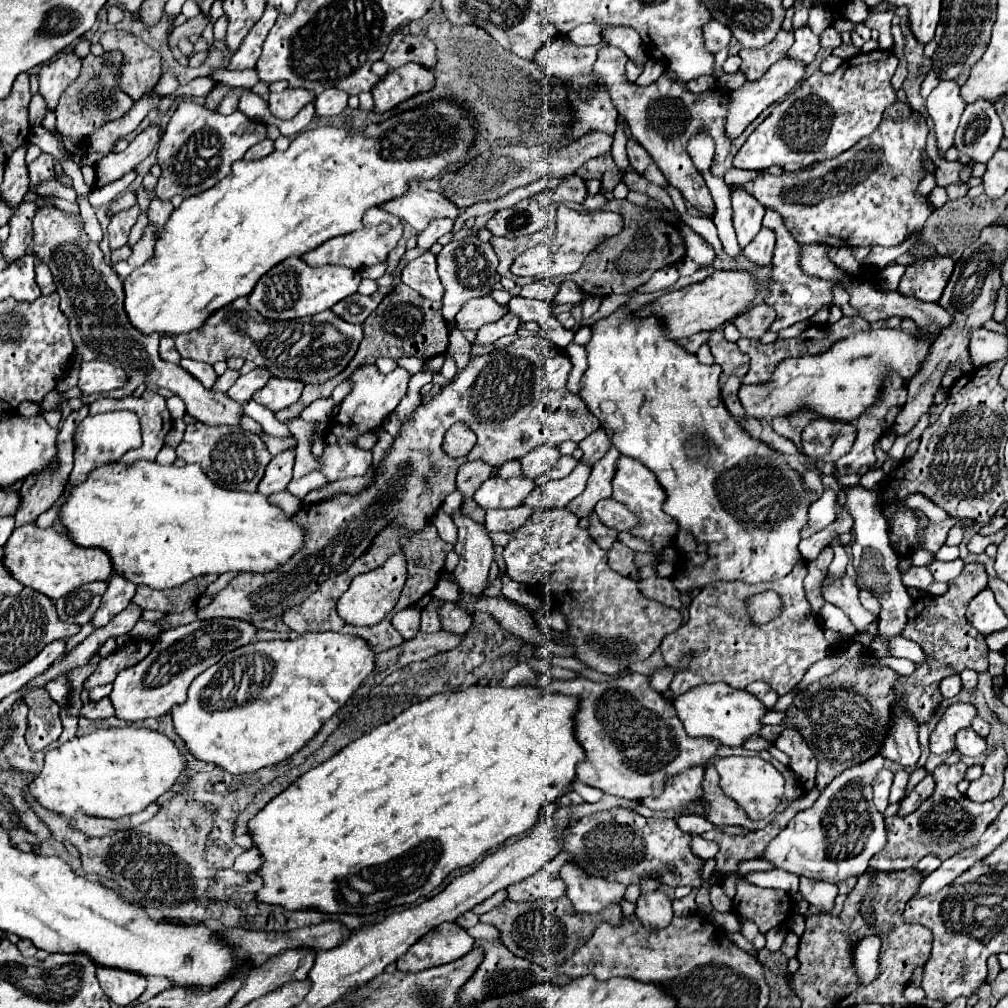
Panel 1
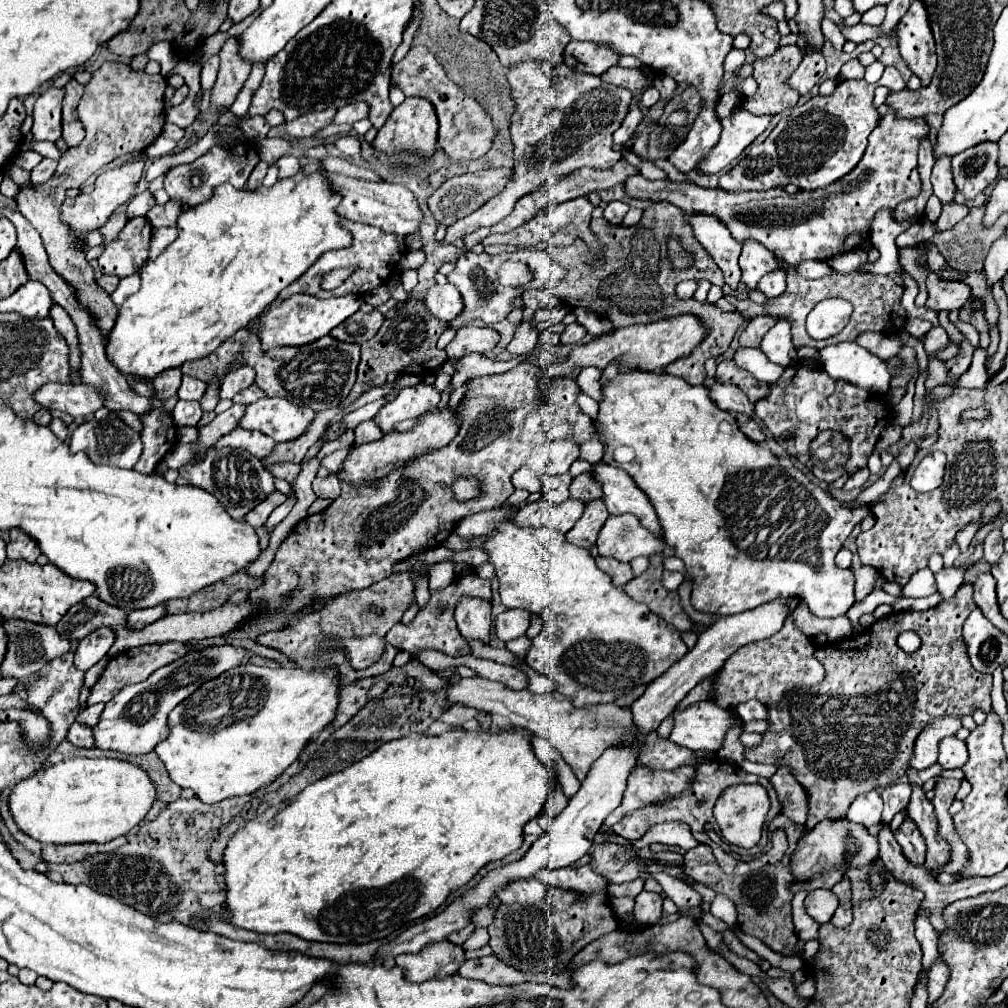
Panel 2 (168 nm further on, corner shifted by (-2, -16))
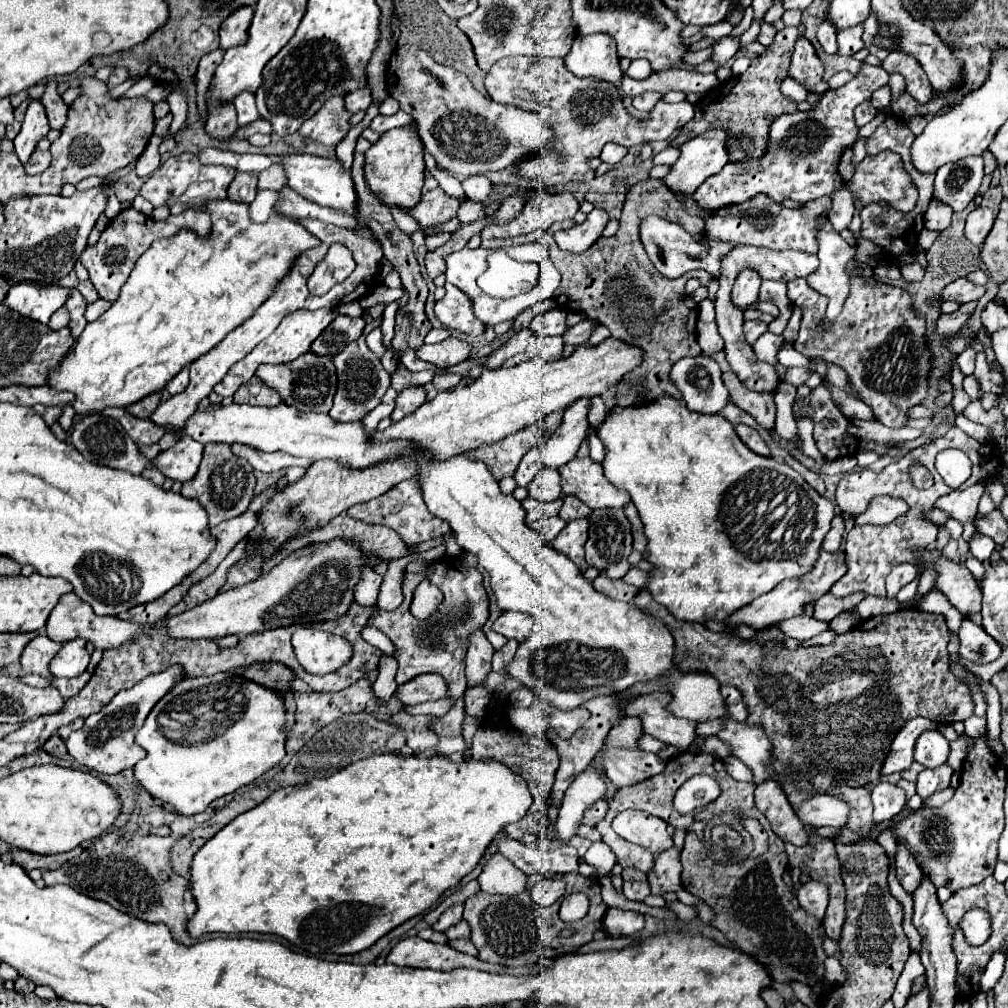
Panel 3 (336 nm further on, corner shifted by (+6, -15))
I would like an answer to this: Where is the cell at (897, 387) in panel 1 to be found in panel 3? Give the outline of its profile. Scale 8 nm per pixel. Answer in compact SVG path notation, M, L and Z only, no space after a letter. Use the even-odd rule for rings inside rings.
M825 383L817 385L815 389L809 391L807 397L803 399L795 399L793 403L793 411L803 415L803 417L809 417L815 425L815 431L813 431L813 437L815 437L815 443L817 443L817 449L821 451L821 455L829 461L835 461L835 459L841 459L841 457L847 457L847 455L855 455L859 451L859 443L861 439L853 437L847 433L849 429L849 423L851 419L843 415L843 411L839 409L839 405L833 401L833 395L831 391L827 389ZM839 455L839 457L837 457Z

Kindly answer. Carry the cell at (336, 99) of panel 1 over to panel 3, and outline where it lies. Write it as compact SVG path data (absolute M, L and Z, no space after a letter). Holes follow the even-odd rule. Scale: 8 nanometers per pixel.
M363 89L363 91L353 91L351 95L345 95L345 109L349 113L357 113L357 111L365 111L371 105L371 91Z

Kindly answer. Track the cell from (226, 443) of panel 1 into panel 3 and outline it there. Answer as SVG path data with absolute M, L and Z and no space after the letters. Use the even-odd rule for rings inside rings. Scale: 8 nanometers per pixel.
M207 443L197 475L183 483L181 495L199 499L201 505L209 513L209 527L215 527L221 521L227 521L227 519L237 517L243 511L247 511L247 507L255 495L255 483L257 483L257 479L253 475L253 467L245 459L233 455L229 445Z

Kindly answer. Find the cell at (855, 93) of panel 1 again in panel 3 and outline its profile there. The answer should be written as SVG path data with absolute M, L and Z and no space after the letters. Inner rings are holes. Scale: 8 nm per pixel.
M865 65L855 75L853 81L845 83L839 89L825 91L817 105L809 111L795 111L781 115L771 123L769 143L765 155L759 163L749 163L743 159L739 163L727 163L717 175L707 177L703 185L697 187L693 199L705 209L705 213L743 203L757 193L771 195L777 203L783 199L793 199L797 203L807 203L823 195L831 195L851 181L855 173L853 163L853 145L859 135L853 111L865 99L871 99L871 93L889 83L889 73L879 65Z

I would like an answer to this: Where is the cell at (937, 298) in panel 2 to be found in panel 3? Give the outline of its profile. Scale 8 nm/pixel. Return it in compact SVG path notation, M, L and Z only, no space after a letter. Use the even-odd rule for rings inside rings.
M957 279L953 283L949 283L943 293L941 293L941 299L947 301L947 299L953 299L957 303L969 303L969 301L977 301L981 295L985 293L985 287L979 287L967 279Z

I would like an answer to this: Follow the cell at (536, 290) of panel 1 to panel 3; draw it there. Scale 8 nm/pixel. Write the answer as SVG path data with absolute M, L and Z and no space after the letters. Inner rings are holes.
M551 309L551 311L535 317L531 323L531 329L543 337L545 335L563 335L563 331L567 329L565 315L567 313L563 309Z

